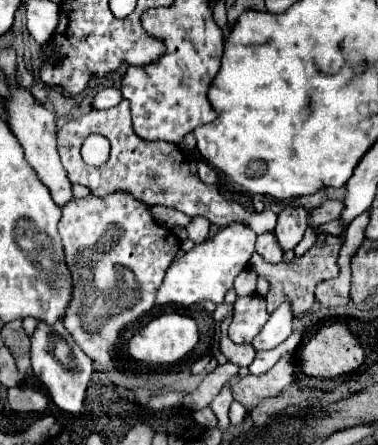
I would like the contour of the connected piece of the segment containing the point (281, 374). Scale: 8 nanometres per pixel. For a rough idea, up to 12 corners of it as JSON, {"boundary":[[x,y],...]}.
{"boundary":[[284,354],[266,374],[244,376],[234,400],[248,412],[278,396],[294,380],[294,358]]}

